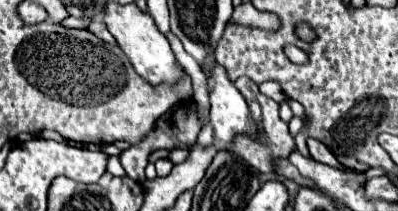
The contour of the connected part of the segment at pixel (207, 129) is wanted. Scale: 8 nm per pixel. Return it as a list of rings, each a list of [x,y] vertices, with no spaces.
[[[210,123],[203,126],[196,143],[193,146],[187,147],[187,148],[195,148],[197,145],[201,146],[208,146],[211,145],[214,142],[214,135],[213,135],[213,128]]]

